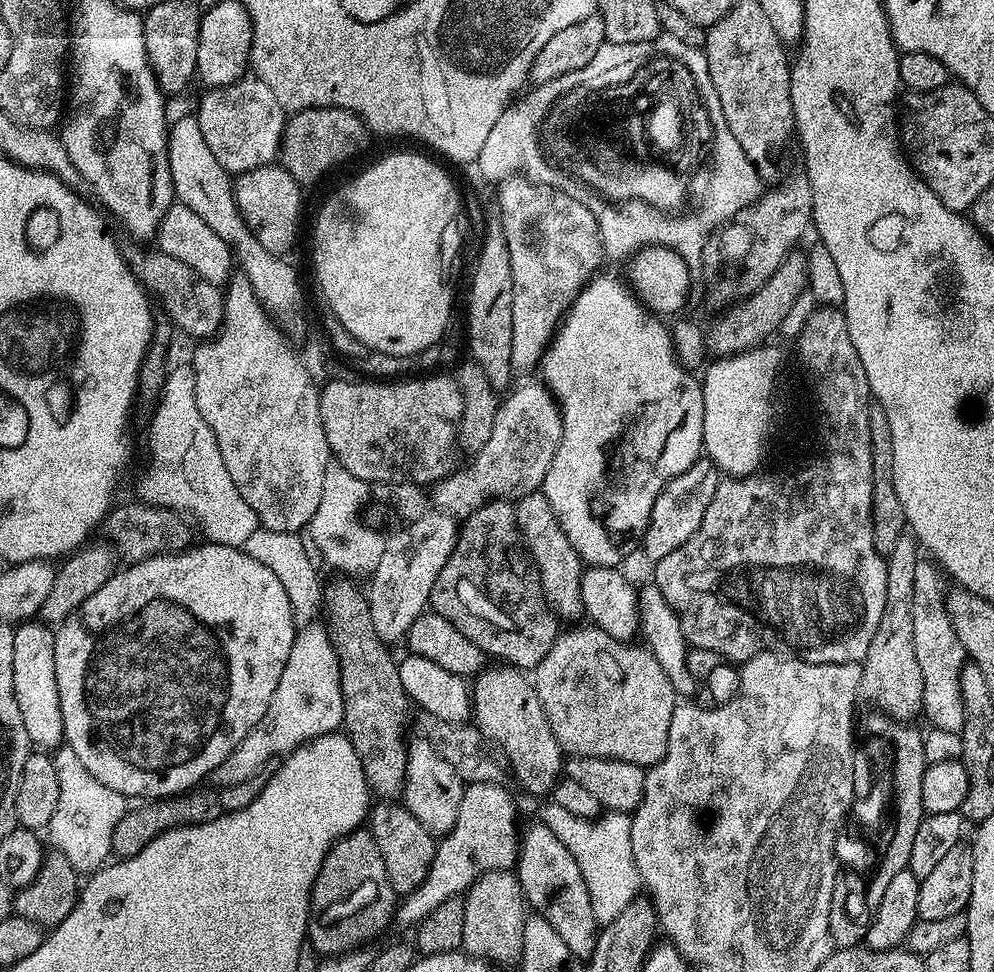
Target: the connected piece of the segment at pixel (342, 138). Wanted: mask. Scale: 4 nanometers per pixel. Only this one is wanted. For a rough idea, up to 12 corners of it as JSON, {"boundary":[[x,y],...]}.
{"boundary":[[345,108],[287,117],[279,163],[302,186],[368,144]]}

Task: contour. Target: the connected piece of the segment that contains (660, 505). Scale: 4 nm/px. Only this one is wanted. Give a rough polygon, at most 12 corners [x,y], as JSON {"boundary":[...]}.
{"boundary":[[701,458],[660,491],[642,541],[655,562],[702,526],[722,473]]}

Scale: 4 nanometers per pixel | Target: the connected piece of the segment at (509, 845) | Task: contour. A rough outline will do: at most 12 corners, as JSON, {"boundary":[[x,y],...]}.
{"boundary":[[503,783],[468,784],[418,890],[415,926],[487,872],[515,869],[521,829]]}

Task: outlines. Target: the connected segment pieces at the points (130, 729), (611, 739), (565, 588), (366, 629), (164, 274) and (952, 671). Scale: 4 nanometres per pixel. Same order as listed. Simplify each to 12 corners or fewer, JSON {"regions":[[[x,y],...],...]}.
{"regions":[[[211,542],[55,629],[67,747],[148,802],[258,726],[298,625]],[[561,631],[534,669],[573,756],[645,770],[674,686],[643,643]],[[543,491],[515,501],[516,525],[561,621],[585,615],[586,567]],[[348,578],[323,585],[343,731],[369,789],[404,790],[400,665]],[[136,242],[124,260],[175,324],[211,339],[223,291],[159,249]],[[914,566],[914,654],[923,719],[960,733],[966,653],[945,573]]]}

